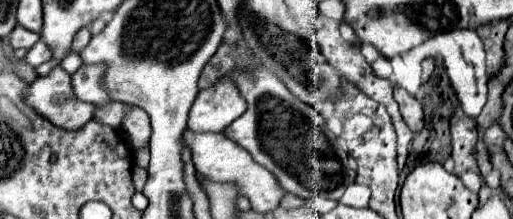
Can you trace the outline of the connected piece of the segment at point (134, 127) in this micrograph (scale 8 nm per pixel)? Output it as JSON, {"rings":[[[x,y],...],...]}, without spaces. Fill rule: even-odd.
{"rings":[[[133,108],[123,120],[123,130],[131,136],[131,148],[137,150],[149,142],[151,136],[151,124],[149,116],[143,108]]]}

